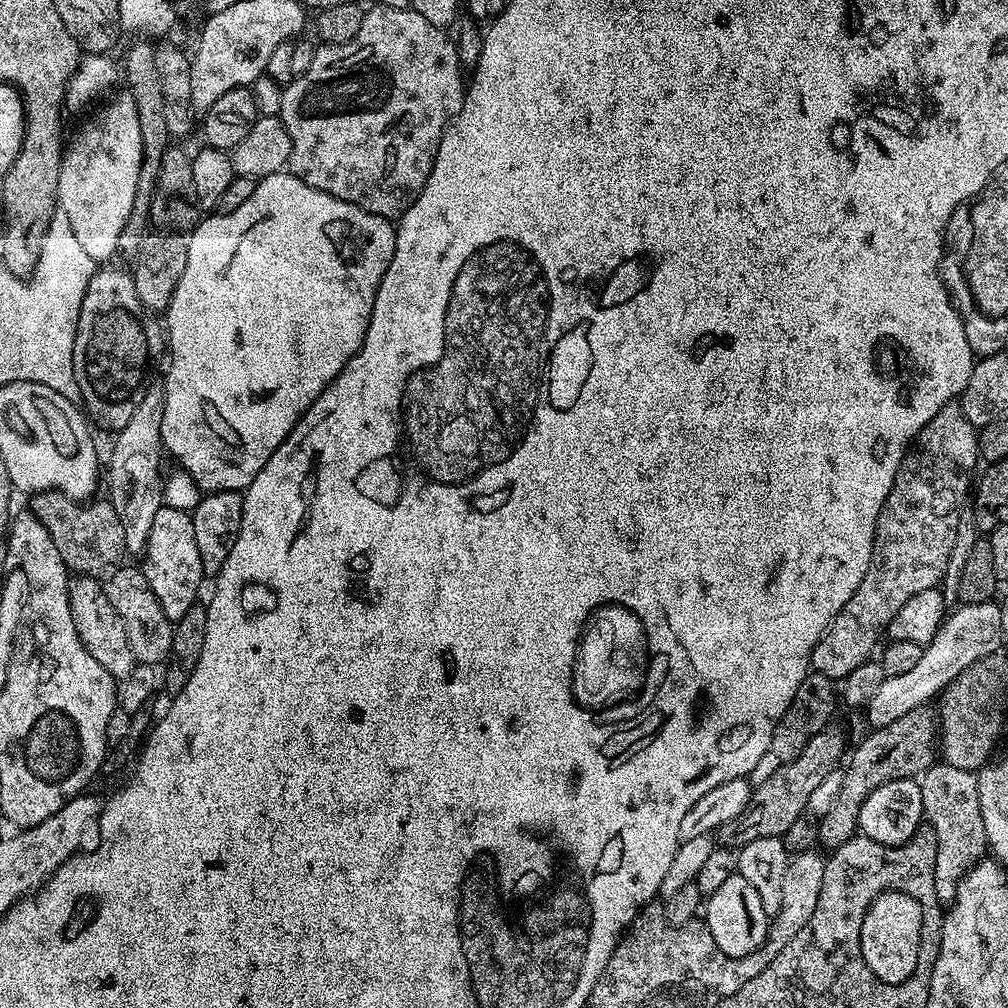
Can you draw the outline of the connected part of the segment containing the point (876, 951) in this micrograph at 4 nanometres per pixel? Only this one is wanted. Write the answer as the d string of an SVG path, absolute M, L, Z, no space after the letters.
M883 892L869 906L860 931L863 961L884 984L900 985L914 972L921 942L921 906L904 892Z

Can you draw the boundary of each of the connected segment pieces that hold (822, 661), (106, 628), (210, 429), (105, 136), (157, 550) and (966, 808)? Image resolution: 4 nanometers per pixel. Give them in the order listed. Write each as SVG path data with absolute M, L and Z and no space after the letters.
M949 406L945 408L943 412L934 414L934 418L930 418L928 425L920 431L920 435L915 441L914 447L905 452L904 460L900 463L900 468L894 478L894 486L890 486L890 494L886 498L886 502L882 506L882 510L876 519L876 533L874 534L872 553L870 554L870 570L867 571L864 580L858 582L858 590L855 591L855 600L841 604L839 610L836 611L832 619L828 621L828 628L818 637L814 650L812 651L811 671L822 674L834 682L843 682L850 674L850 670L858 670L858 666L865 664L873 655L872 650L875 648L876 642L879 640L880 635L882 637L885 635L888 623L892 621L894 614L898 614L898 610L902 610L902 606L906 606L906 602L910 602L910 598L914 598L914 594L922 594L922 590L930 590L941 583L944 571L946 570L946 564L950 559L950 554L953 549L960 514L965 509L966 504L964 504L964 502L966 496L968 494L969 497L970 494L970 484L968 488L968 471L970 471L975 464L978 464L977 429L964 417L963 411L956 409L955 412L954 409L955 407Z
M73 575L68 581L68 601L74 626L78 630L78 638L82 646L100 665L106 666L113 680L117 682L127 679L137 666L134 654L130 650L130 638L126 638L126 626L122 626L122 618L118 618L118 610L110 606L110 598L102 590L97 577Z
M287 170L263 176L256 182L254 194L238 206L238 210L212 214L209 220L201 219L187 237L189 254L186 268L178 280L169 300L166 317L166 348L172 357L168 360L168 373L162 377L164 385L164 409L162 410L162 442L165 453L177 460L185 477L201 488L201 493L240 492L254 482L258 470L270 462L270 454L282 446L282 442L294 430L294 426L306 414L308 407L320 397L328 383L350 362L350 358L364 341L364 335L374 310L374 298L390 258L394 258L396 230L393 221L384 216L370 214L345 200L334 198L314 186L306 186L302 178Z
M127 94L111 100L107 101L109 104L105 108L97 107L97 112L77 130L76 137L69 144L67 141L60 158L56 195L58 208L70 218L71 229L82 250L86 250L86 254L90 254L90 258L97 262L109 261L106 259L119 249L119 236L130 218L134 194L138 190L138 170L144 157L142 129L138 127L138 106L134 106L131 96Z
M161 506L158 514L154 514L142 559L144 577L150 582L150 590L154 590L154 598L158 598L158 606L162 606L162 614L166 614L166 618L173 622L180 620L182 614L186 614L186 610L198 602L199 596L196 595L200 592L200 583L206 580L202 557L198 554L198 545L194 543L191 511Z
M933 762L933 764L925 770L918 780L920 789L922 790L922 806L924 807L924 820L927 827L934 830L936 835L936 861L934 862L934 890L938 894L938 898L942 902L950 902L954 898L954 894L958 890L958 882L967 874L972 865L977 864L985 855L988 848L988 839L986 838L986 826L982 822L982 806L980 805L980 781L976 772L967 772L966 770L958 770L958 766L950 766L943 762Z

